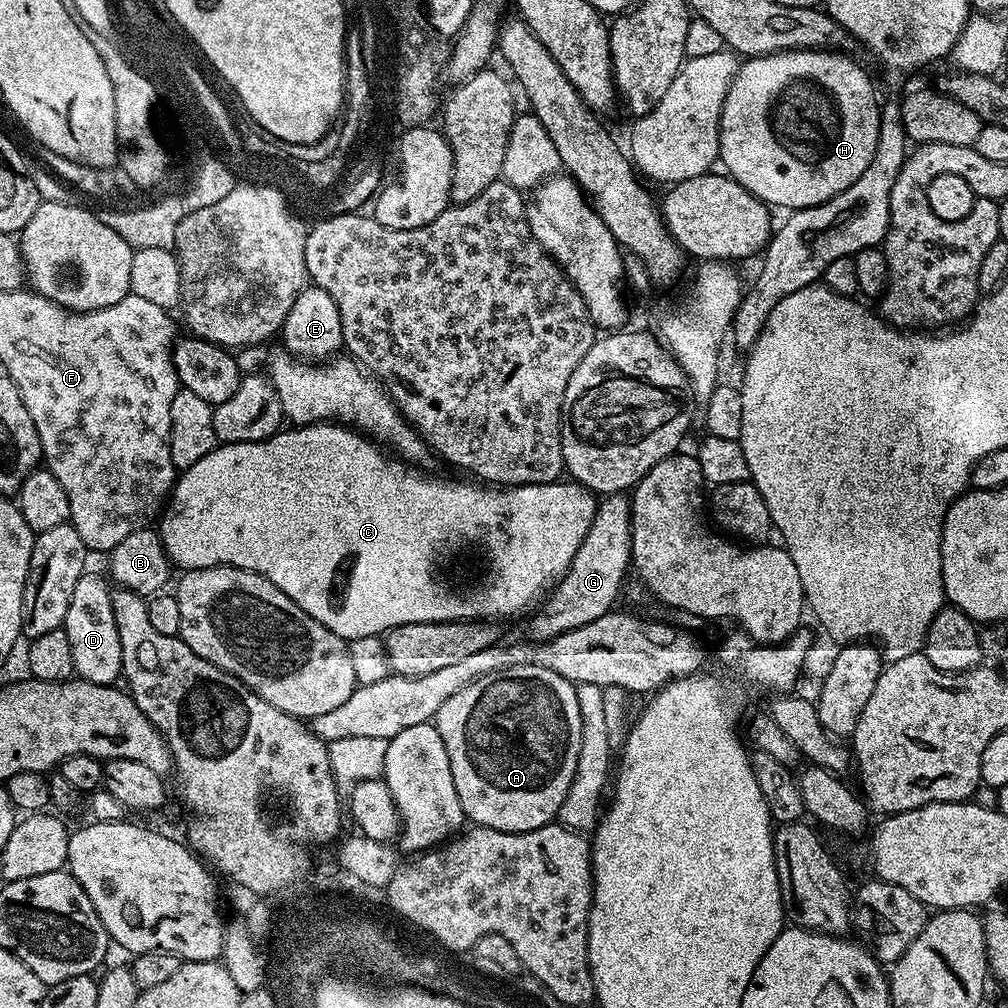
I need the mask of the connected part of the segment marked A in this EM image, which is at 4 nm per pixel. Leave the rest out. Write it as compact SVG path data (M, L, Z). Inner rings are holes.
M527 664L486 674L442 702L434 723L450 754L458 802L473 825L529 832L559 817L582 750L576 687L552 669Z

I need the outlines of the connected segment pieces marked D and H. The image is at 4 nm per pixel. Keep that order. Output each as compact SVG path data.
M88 570L82 578L78 578L74 585L74 595L70 597L70 607L66 610L63 629L66 638L70 638L75 675L86 682L115 685L116 679L119 681L124 671L122 642L118 642L118 626L114 626L110 584L101 576L95 576L92 570Z
M801 48L791 52L771 52L765 56L753 56L745 59L739 65L733 80L727 86L724 105L721 108L720 118L720 153L719 163L724 163L723 171L731 176L733 180L739 182L744 188L750 190L765 204L773 209L788 208L795 210L798 208L809 208L818 206L846 190L858 178L862 178L862 170L870 166L870 162L876 153L876 143L878 142L878 126L880 125L881 105L876 104L876 92L872 89L872 80L864 73L864 68L856 60L851 60L848 54L840 50L813 50L811 48Z

